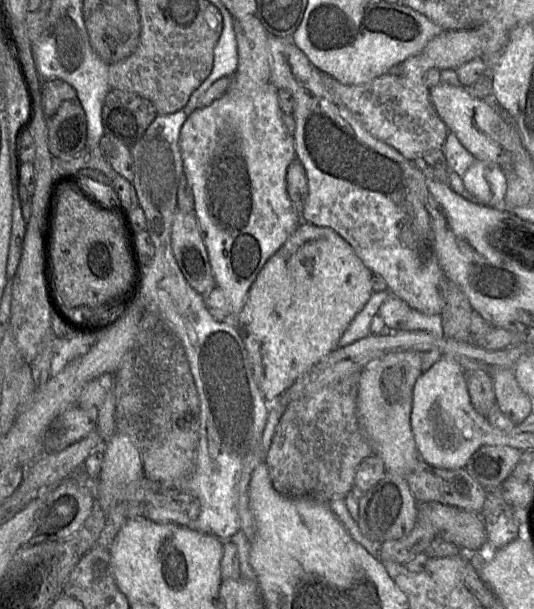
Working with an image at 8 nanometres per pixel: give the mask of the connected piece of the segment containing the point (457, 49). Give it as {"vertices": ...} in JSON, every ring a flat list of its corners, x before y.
{"vertices":[[480,28,470,30,444,30,432,38,423,50,414,56,406,59,402,65,402,77,407,86,423,101,430,102,429,89,423,83,425,72,431,68,438,70,456,70,464,63,482,57,484,47,484,37]]}

